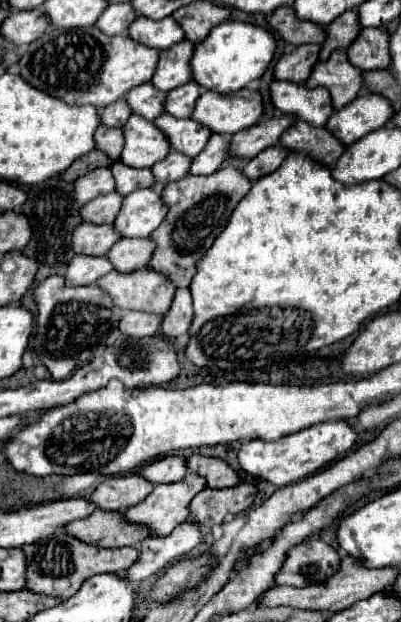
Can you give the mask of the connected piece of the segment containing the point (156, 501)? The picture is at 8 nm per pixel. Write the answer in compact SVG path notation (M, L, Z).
M193 472L179 482L157 484L143 502L125 512L125 518L127 522L147 524L157 536L165 536L189 518L189 504L205 486L205 478Z

